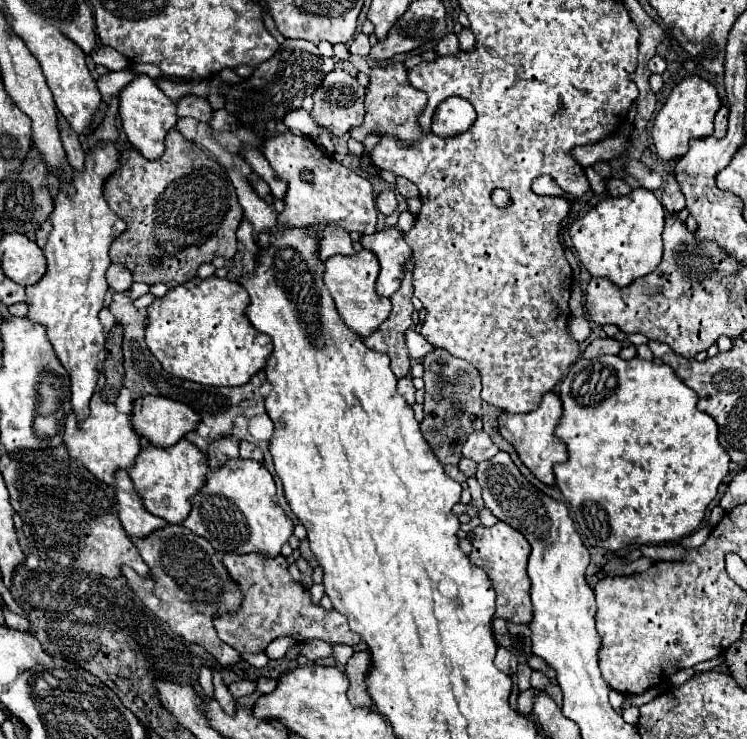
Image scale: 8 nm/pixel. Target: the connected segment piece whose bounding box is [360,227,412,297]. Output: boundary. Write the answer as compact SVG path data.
M384 227L382 231L376 231L372 235L362 235L360 243L362 247L374 251L380 261L380 275L376 281L378 295L392 297L400 289L402 271L408 255L412 253L402 237L402 231L398 231L396 227Z

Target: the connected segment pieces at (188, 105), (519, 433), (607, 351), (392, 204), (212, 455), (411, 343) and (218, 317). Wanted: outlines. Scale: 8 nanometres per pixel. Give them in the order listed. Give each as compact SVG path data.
M196 95L182 97L176 101L176 105L178 105L178 117L194 117L202 123L208 123L212 119L212 113L214 113L210 103L202 97L196 97Z
M554 391L546 393L544 399L542 399L542 405L538 409L526 413L526 415L506 415L506 413L500 413L500 417L498 417L500 435L510 445L514 445L520 461L544 485L554 485L554 473L552 473L554 463L562 463L562 461L568 459L566 445L560 439L556 439L556 435L554 435L554 427L558 425L560 417L562 417L562 405L560 405L560 399L558 399L558 395Z
M600 337L600 339L594 339L586 345L586 349L582 351L582 357L584 359L596 359L600 355L618 355L622 349L622 345L616 341L616 339L610 339L610 337Z
M390 189L382 191L382 193L376 197L376 207L378 207L380 213L384 213L384 215L392 215L392 213L396 211L396 207L398 207L396 193L390 191Z
M232 437L214 439L208 445L208 465L212 469L218 469L226 459L236 459L236 457L238 457L238 443Z
M408 329L408 331L406 331L406 345L408 345L410 357L412 357L414 361L424 359L424 355L434 349L434 347L432 347L418 331L414 331L414 329Z
M216 275L208 279L194 277L188 283L172 287L164 297L154 299L146 307L148 311L148 325L146 325L146 343L154 357L162 363L164 371L196 381L202 385L244 385L250 381L254 373L258 373L266 365L266 357L270 357L272 341L268 335L256 331L250 321L246 319L244 311L250 303L246 289L238 281L220 279Z

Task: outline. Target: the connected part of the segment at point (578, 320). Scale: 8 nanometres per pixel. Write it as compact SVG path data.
M572 317L568 329L570 329L570 335L574 339L586 339L590 335L590 325L584 317Z

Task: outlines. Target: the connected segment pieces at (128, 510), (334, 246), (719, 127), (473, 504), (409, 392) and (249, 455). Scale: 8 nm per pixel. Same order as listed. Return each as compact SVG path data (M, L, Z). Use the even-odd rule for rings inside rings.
M116 471L114 475L114 489L116 489L116 505L118 505L118 519L128 535L134 537L146 537L150 531L156 531L158 527L164 527L166 521L150 515L142 507L142 499L138 499L138 493L132 487L132 481L126 471Z
M332 223L326 225L320 241L320 259L326 261L334 255L352 255L352 253L354 253L354 247L352 247L350 233L338 225L332 225Z
M720 107L716 121L714 121L714 137L722 139L722 135L726 135L728 131L728 107Z
M470 477L470 479L468 479L468 489L470 489L470 493L472 493L472 501L468 503L468 511L466 511L466 513L468 513L470 517L476 517L478 511L484 507L484 501L482 501L482 489L480 489L476 477Z
M404 377L404 379L398 381L398 391L400 391L400 395L402 395L410 405L416 403L416 401L414 401L414 393L416 393L416 389L414 389L414 385L412 385L412 381L410 381L408 377Z
M240 441L240 457L242 459L254 459L254 461L262 461L262 451L258 445L250 443L250 441Z

